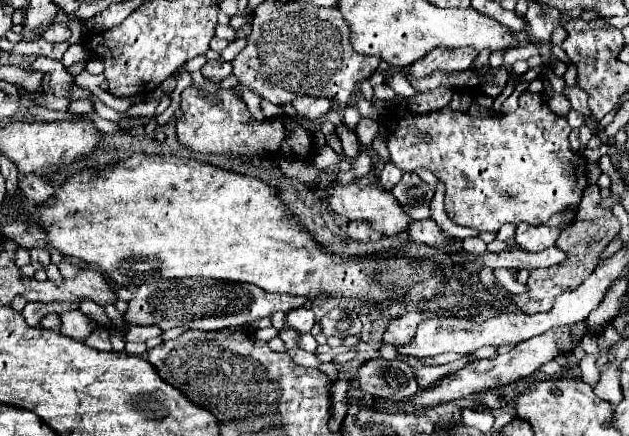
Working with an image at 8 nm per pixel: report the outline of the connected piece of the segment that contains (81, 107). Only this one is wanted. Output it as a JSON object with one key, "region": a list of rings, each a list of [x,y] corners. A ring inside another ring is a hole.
{"region":[[[79,99],[70,104],[68,111],[72,114],[94,114],[95,109],[91,100]]]}

